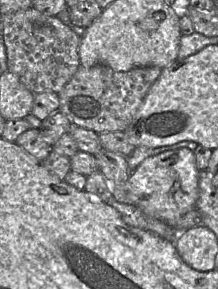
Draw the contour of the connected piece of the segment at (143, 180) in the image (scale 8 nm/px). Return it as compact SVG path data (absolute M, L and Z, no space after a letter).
M179 148L147 157L131 173L128 184L138 208L145 214L175 227L184 214L196 208L199 195L199 170L194 152L188 148Z

